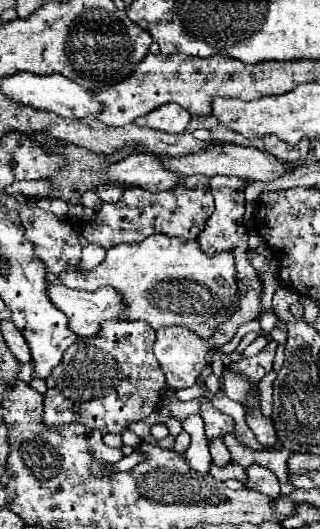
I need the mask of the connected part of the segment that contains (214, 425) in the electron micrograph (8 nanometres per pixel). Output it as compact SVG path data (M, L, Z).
M198 398L198 400L200 400L200 416L204 418L204 424L206 424L206 436L230 434L232 418L216 410L208 398Z

